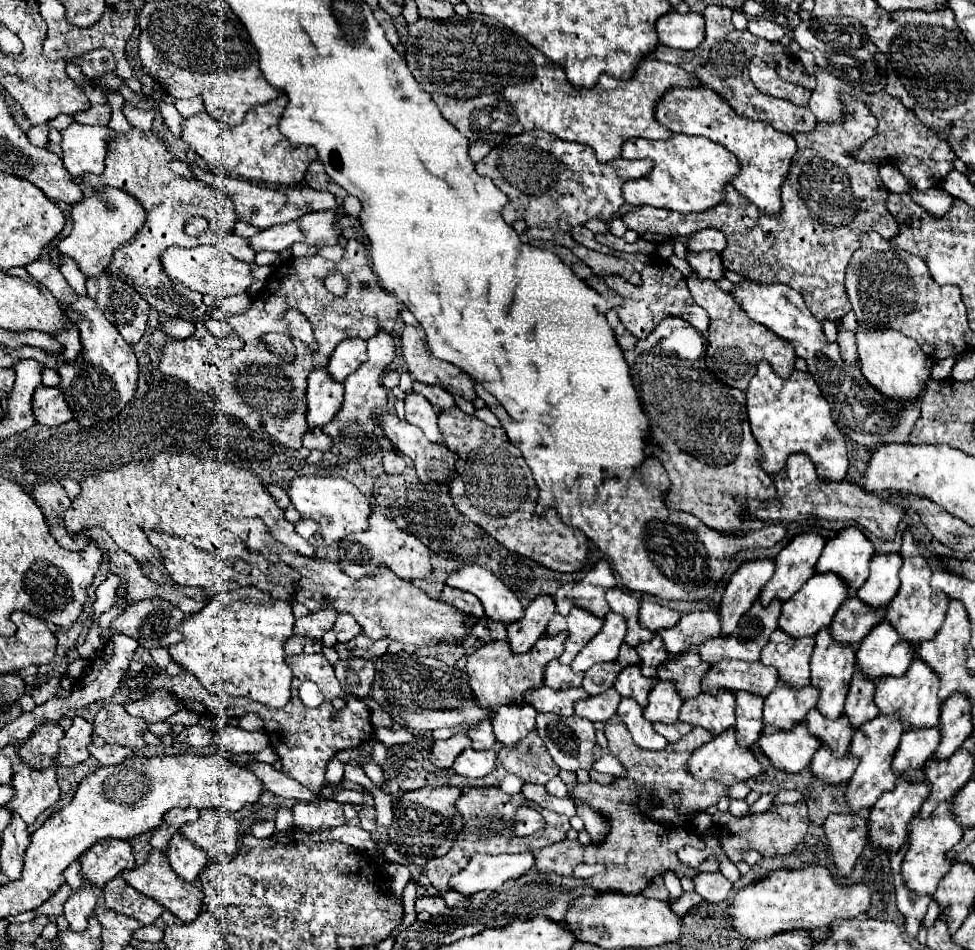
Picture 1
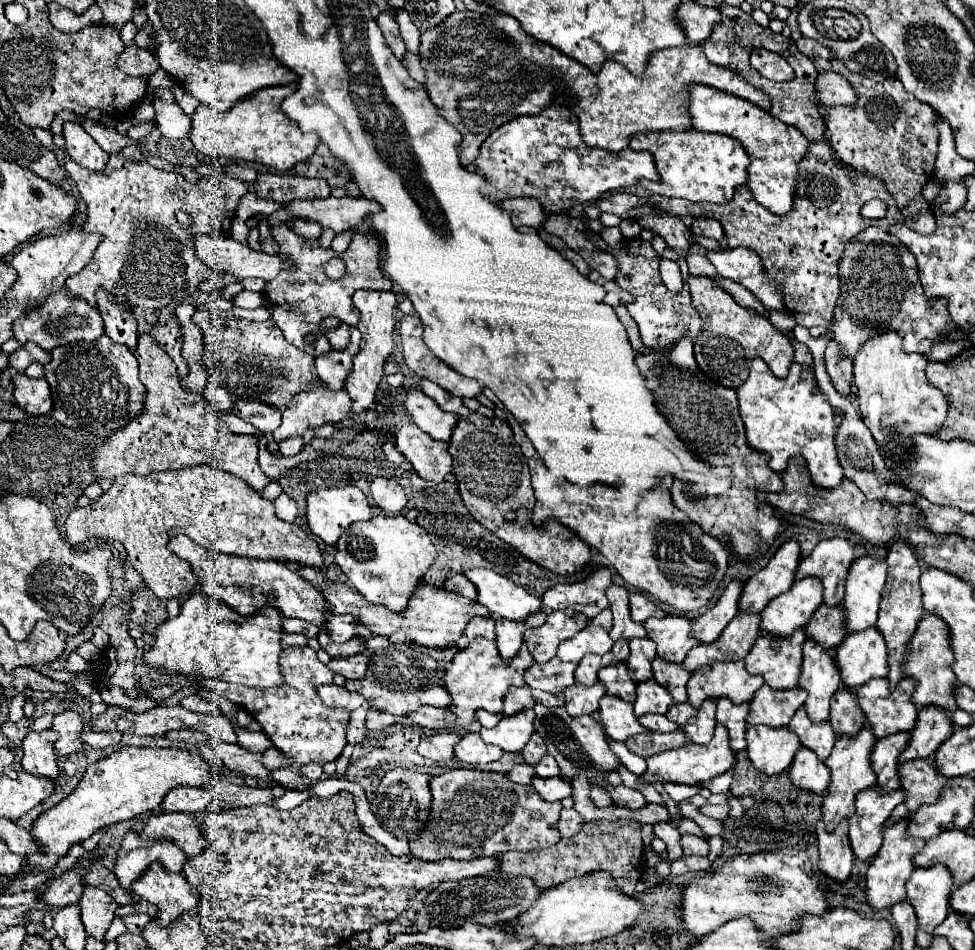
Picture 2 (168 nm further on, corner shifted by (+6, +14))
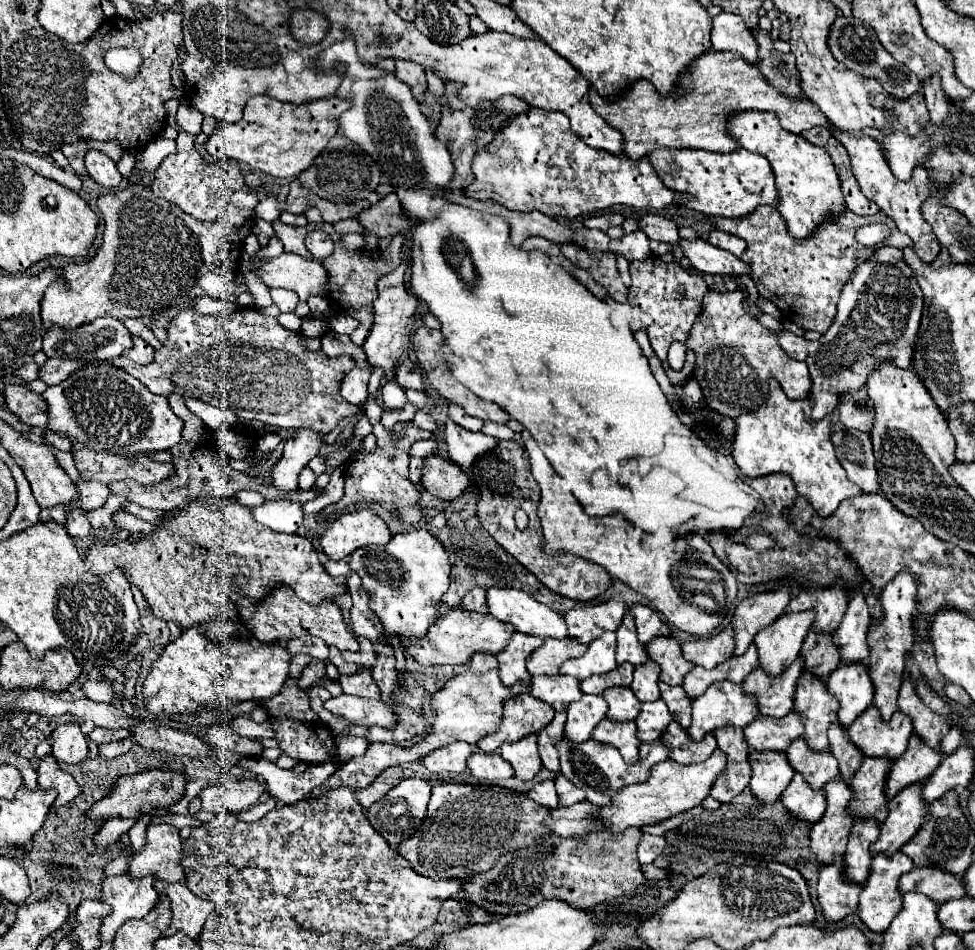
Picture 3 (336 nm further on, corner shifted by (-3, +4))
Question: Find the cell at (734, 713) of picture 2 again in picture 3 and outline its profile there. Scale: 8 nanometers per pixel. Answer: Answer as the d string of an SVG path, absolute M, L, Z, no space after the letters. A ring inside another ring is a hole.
M720 727L714 731L714 737L718 741L718 749L722 749L728 757L728 767L722 775L718 775L710 795L720 803L728 803L748 787L752 773L748 763L748 745L744 741L742 729L736 727Z

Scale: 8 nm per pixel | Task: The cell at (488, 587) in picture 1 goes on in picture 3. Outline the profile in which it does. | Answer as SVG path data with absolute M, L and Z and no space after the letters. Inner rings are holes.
M488 589L488 611L504 623L512 623L516 631L540 639L566 639L568 629L564 619L550 607L538 603L524 591Z

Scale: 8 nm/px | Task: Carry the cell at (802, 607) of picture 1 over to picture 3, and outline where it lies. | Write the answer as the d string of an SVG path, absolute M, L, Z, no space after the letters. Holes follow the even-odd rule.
M812 611L788 613L756 633L754 645L758 649L758 663L770 677L778 677L800 655L812 619Z

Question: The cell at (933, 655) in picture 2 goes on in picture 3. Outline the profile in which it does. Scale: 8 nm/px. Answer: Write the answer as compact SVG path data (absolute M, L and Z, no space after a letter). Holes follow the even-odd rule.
M908 679L902 683L900 697L898 697L898 705L900 705L900 711L904 711L904 713L912 719L914 733L916 733L928 747L938 747L938 745L940 745L940 739L948 733L950 723L948 723L942 715L932 713L932 711L920 701L920 697L918 697L916 691L914 691L914 685L912 685Z

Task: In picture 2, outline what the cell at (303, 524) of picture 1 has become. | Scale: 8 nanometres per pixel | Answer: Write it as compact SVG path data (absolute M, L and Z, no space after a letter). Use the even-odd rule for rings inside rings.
M283 493L281 497L275 499L275 509L277 509L277 517L281 521L295 523L295 519L297 519L297 503L287 493Z

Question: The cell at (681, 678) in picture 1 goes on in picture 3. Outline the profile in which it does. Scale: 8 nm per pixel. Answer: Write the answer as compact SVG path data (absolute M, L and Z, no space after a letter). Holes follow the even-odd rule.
M660 681L658 685L660 685L660 697L662 697L664 703L668 705L670 715L674 717L674 721L676 721L680 727L688 729L688 727L690 727L690 713L692 713L692 709L690 709L692 699L686 697L686 693L684 693L684 689L682 689L680 685L670 687L670 685L662 683L662 681Z

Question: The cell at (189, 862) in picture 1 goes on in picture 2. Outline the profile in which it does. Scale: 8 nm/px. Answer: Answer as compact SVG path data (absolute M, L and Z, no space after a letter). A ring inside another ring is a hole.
M127 831L115 865L115 875L125 889L131 889L131 883L153 863L161 861L165 869L181 873L189 857L173 841L147 841L139 831Z

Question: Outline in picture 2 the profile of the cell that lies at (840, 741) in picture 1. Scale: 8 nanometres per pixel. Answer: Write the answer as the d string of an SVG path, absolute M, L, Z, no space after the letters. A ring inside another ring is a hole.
M799 707L789 723L789 729L795 731L801 739L801 745L803 747L809 747L811 751L817 753L817 757L821 761L825 761L835 745L835 731L831 729L831 721L811 721L807 711L803 707Z

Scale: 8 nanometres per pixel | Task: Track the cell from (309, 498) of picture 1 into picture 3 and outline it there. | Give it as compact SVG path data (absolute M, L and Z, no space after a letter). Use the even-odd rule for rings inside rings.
M368 509L344 513L330 523L322 537L322 549L332 561L346 559L352 551L366 545L384 545L392 539L386 523Z

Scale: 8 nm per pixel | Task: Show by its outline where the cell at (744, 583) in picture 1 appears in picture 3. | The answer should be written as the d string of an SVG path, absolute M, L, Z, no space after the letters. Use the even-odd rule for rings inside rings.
M726 627L714 637L702 637L694 639L682 645L682 655L694 665L700 665L704 669L718 667L726 659L732 657L734 649L734 637L732 637L732 627Z

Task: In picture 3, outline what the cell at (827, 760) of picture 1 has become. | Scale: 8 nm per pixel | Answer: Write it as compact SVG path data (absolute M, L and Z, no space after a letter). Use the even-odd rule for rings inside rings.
M796 773L792 777L792 781L786 787L786 791L782 793L780 801L784 803L786 811L792 817L808 821L808 823L816 823L826 811L826 797L824 797L824 793L810 789L800 773Z

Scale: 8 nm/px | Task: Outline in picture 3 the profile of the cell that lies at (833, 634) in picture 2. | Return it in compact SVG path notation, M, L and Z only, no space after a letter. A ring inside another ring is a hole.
M810 631L804 639L800 655L804 657L804 669L820 679L826 679L840 665L840 653L836 645L832 645L830 635Z

